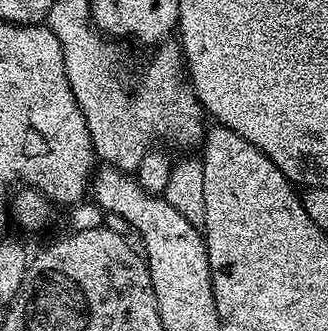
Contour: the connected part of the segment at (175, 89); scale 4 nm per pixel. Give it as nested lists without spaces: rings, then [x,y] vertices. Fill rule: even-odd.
[[[56,25],[52,33],[62,47],[66,79],[70,79],[74,99],[84,112],[92,150],[103,164],[135,171],[142,163],[142,155],[157,143],[164,143],[160,141],[196,146],[203,142],[206,114],[186,80],[182,50],[175,40],[165,39],[155,46],[156,54],[131,89],[124,61],[107,36],[97,33],[92,37],[84,25]]]

